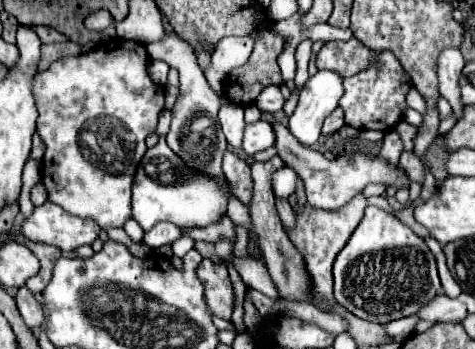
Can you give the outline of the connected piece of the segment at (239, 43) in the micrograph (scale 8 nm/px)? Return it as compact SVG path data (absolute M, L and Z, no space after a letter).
M224 37L214 55L212 55L212 65L210 69L206 69L206 79L210 83L210 87L216 93L222 93L222 83L226 79L226 75L234 69L244 65L244 61L250 57L250 51L254 47L254 39L252 37Z

